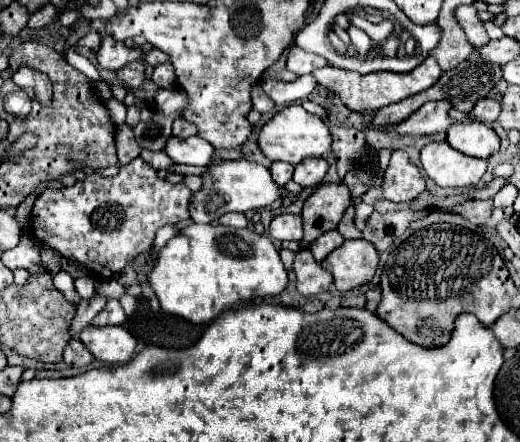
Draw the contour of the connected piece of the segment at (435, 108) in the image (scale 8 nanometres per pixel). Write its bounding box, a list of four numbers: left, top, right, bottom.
[383,102,453,136]

